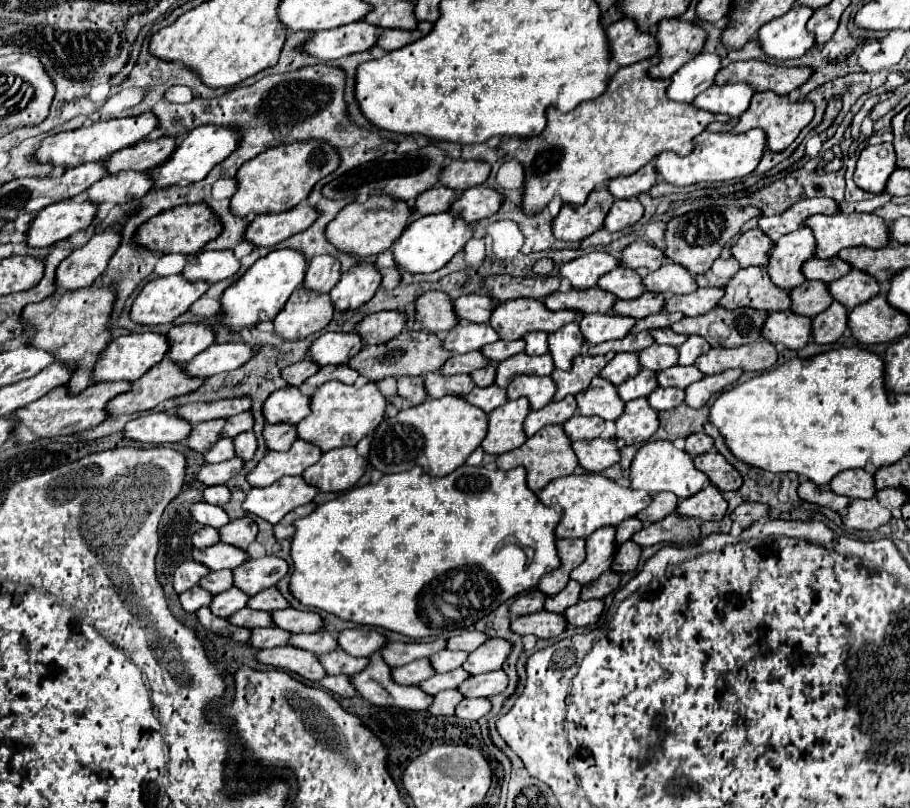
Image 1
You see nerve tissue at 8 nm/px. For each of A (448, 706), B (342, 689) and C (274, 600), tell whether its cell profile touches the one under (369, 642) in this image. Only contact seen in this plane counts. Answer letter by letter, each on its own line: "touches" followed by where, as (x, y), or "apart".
A: apart
B: apart
C: apart

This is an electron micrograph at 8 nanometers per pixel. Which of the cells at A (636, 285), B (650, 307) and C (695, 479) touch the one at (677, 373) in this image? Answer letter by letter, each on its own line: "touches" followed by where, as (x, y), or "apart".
A: apart
B: apart
C: apart

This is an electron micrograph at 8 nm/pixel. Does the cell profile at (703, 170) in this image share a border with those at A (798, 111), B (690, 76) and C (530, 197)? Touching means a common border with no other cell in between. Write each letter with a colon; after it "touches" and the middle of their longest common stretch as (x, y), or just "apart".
A: touches (750, 130)
B: apart
C: touches (678, 154)

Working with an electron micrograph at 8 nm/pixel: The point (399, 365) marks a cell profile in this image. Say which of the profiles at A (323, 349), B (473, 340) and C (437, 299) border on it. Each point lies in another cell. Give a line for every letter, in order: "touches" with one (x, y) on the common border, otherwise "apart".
A: touches (356, 354)
B: touches (446, 348)
C: touches (428, 331)

